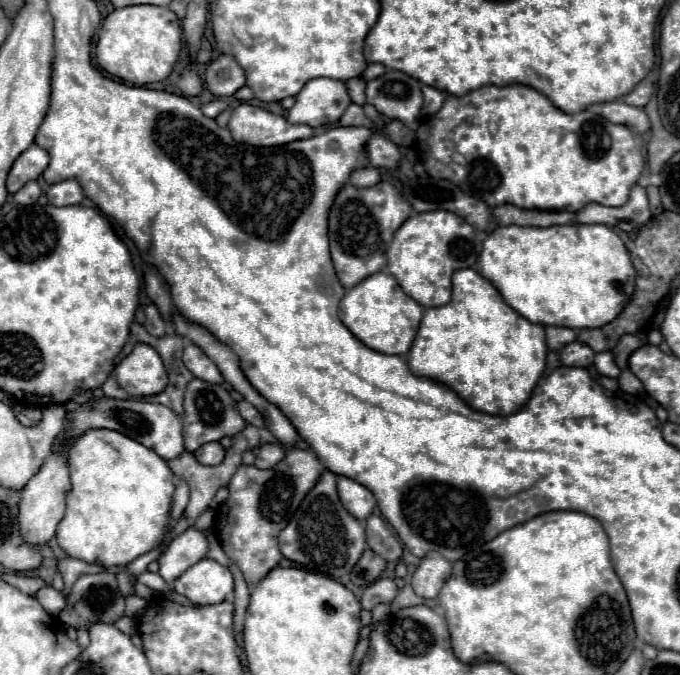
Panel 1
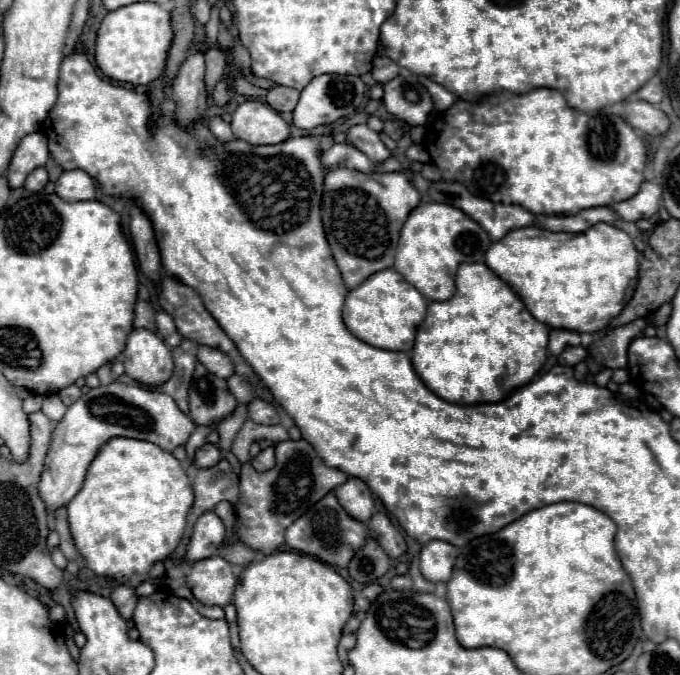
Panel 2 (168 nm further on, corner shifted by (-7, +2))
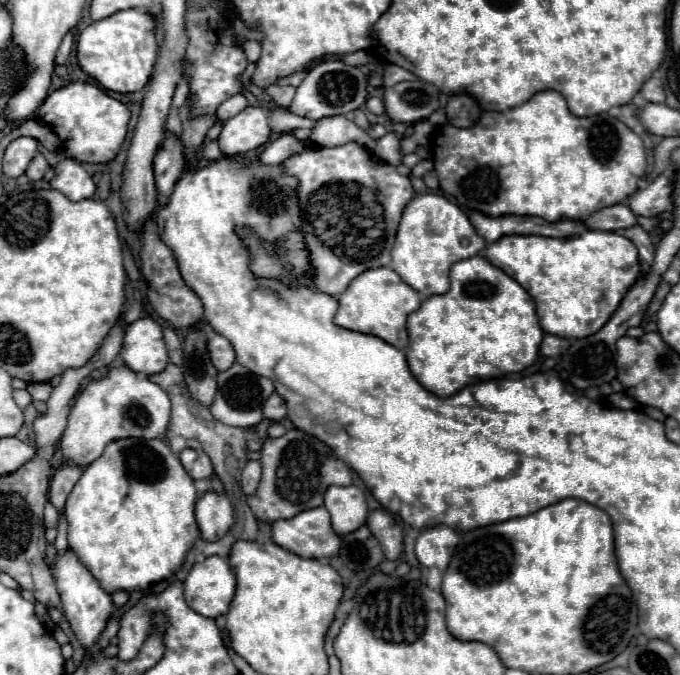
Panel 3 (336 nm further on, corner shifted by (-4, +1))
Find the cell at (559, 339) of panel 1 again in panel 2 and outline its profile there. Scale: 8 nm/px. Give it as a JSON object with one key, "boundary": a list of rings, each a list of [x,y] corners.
{"boundary":[[[551,329],[549,333],[549,351],[553,355],[559,355],[567,345],[579,345],[581,337],[577,331],[567,331],[567,329]]]}

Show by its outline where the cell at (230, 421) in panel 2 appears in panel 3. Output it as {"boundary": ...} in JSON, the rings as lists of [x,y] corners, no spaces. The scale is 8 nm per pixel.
{"boundary":[[[126,364],[110,366],[100,378],[90,382],[76,398],[68,426],[62,434],[62,452],[66,460],[86,466],[102,454],[108,442],[120,438],[162,438],[170,420],[170,400],[166,392],[148,380],[148,376],[130,370]]]}

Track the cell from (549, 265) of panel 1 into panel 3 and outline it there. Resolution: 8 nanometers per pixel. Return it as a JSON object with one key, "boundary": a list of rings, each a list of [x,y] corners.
{"boundary":[[[584,230],[570,238],[502,236],[498,242],[488,244],[484,256],[490,258],[490,262],[500,270],[506,270],[506,274],[510,274],[524,290],[528,290],[528,294],[536,302],[542,330],[560,338],[586,338],[598,332],[640,276],[640,260],[636,246],[616,232],[602,230]]]}

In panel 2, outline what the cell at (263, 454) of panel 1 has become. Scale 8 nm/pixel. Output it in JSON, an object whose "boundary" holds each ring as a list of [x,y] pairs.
{"boundary":[[[273,447],[263,449],[255,459],[251,459],[251,463],[253,463],[253,467],[255,467],[257,471],[273,469],[273,465],[275,465],[275,449],[273,449]]]}

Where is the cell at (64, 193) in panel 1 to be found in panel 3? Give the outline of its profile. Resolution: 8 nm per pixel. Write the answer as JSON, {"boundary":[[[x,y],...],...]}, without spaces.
{"boundary":[[[64,158],[54,168],[54,178],[50,180],[50,188],[66,194],[70,200],[92,198],[96,186],[90,174],[72,158]]]}

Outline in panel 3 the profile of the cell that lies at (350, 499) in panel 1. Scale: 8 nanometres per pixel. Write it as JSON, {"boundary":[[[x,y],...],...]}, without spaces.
{"boundary":[[[354,484],[330,486],[324,494],[324,508],[330,512],[330,522],[338,536],[358,530],[368,514],[364,492]]]}

